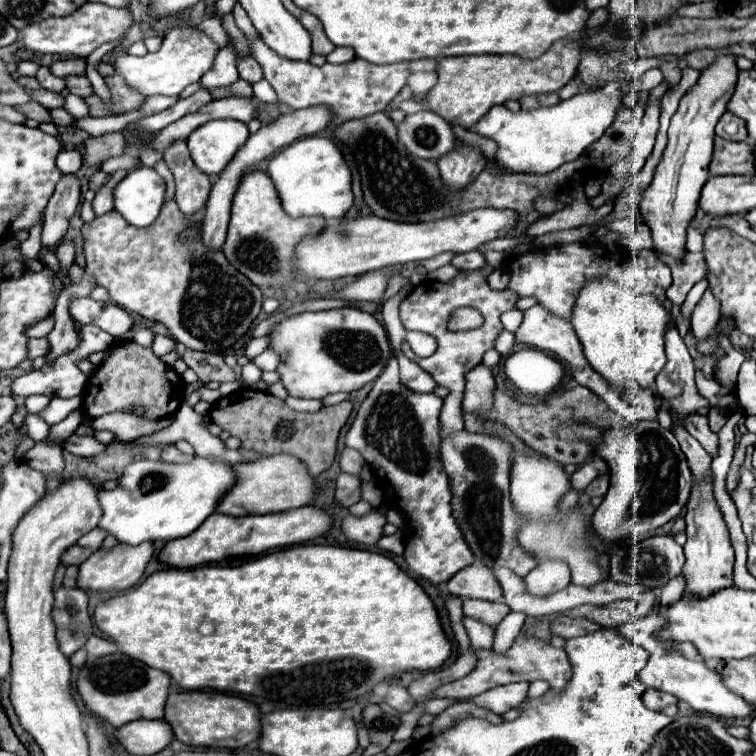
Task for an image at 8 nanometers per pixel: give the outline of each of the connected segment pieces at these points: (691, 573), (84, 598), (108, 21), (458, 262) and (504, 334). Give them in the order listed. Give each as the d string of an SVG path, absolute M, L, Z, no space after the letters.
M712 472L704 486L692 486L688 506L686 506L686 534L688 542L684 544L686 564L682 574L688 584L686 590L698 596L708 596L720 588L732 586L732 566L734 566L734 550L732 542L728 542L728 528L724 526L724 516L720 514L720 506L716 506L716 498L712 494Z
M58 586L54 590L54 610L52 618L56 622L56 636L60 650L66 656L72 656L80 650L88 636L92 634L92 620L88 616L88 594L82 590Z
M86 2L78 10L74 10L70 16L46 18L46 20L40 20L40 22L34 22L34 24L28 24L28 26L20 28L18 32L20 32L20 38L22 38L24 46L32 52L70 54L70 56L76 56L76 58L86 58L100 44L124 36L124 32L130 28L130 24L132 24L130 10Z
M466 252L466 254L456 254L452 258L452 266L458 270L478 270L486 264L486 258L480 252Z
M502 330L498 336L496 336L496 342L494 342L494 348L502 354L502 356L508 356L510 350L514 346L514 334L508 332L508 330Z

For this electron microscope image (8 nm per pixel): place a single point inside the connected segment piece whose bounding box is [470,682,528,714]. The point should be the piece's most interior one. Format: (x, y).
(500, 699)

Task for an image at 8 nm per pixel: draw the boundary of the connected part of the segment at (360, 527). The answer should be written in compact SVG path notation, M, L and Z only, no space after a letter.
M378 510L368 512L366 516L346 516L342 520L342 532L348 540L364 546L376 546L382 538L382 526L386 524L386 516Z

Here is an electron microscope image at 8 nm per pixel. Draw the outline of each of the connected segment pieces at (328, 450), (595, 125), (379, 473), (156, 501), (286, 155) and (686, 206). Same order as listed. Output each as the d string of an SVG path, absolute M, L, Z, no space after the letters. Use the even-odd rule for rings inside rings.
M240 390L238 394L220 398L214 406L214 424L228 430L232 436L242 440L244 450L256 450L262 454L292 454L308 466L308 472L316 478L328 470L336 456L336 442L342 426L352 414L352 402L340 402L336 406L326 406L314 414L294 412L284 400L260 392L260 390ZM294 438L294 440L292 440ZM318 438L318 440L316 440ZM322 438L322 440L320 440Z
M616 80L608 82L596 92L584 92L546 108L510 112L504 106L494 106L470 130L498 142L496 160L508 170L526 174L546 174L566 162L576 160L592 142L596 142L606 132L606 128L616 116L616 110L622 104L622 96L626 94L626 90L628 82Z
M390 358L384 372L376 378L370 394L360 404L356 420L346 432L346 446L358 450L362 458L372 466L376 482L386 494L388 506L402 510L410 518L408 522L412 538L408 538L404 550L404 560L408 562L408 568L418 576L432 580L434 584L448 582L456 572L460 572L464 566L470 566L474 562L474 554L470 552L450 508L452 494L448 486L448 476L440 462L440 434L438 434L440 408L442 408L442 398L438 398L436 394L418 394L408 390L398 378L398 360Z
M194 456L188 464L136 460L126 466L114 490L100 490L102 520L98 528L112 534L120 544L164 544L192 534L216 508L222 494L234 484L232 466Z
M308 136L282 148L274 158L270 158L268 176L276 186L284 212L292 218L300 216L322 216L326 220L344 218L354 202L350 170L336 144L322 136Z
M720 56L712 66L702 70L698 84L684 94L676 114L670 120L668 144L656 166L650 186L642 194L640 214L652 232L652 250L680 260L686 254L686 230L698 210L698 198L708 180L708 164L712 158L714 126L726 112L726 102L736 86L738 68L734 56Z

